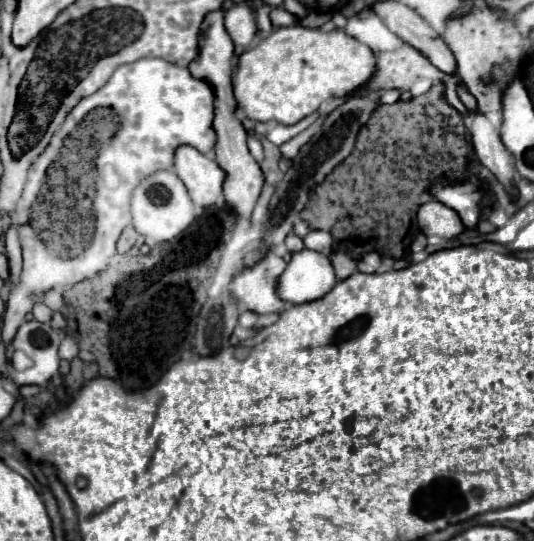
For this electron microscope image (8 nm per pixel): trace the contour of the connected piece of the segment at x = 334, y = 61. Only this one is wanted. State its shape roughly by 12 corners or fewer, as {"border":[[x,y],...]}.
{"border":[[274,29],[238,57],[238,109],[294,125],[374,73],[344,31]]}

